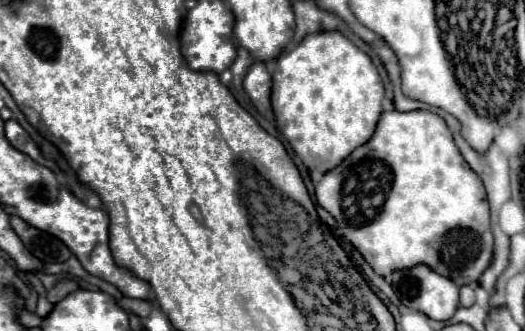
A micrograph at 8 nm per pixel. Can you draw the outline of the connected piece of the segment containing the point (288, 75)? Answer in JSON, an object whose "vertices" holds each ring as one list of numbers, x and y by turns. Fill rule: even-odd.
{"vertices":[[318,32,308,34,294,50,284,52,274,66,272,72,272,110,276,124,282,136,290,142,296,156,308,170,330,172,340,164,340,160,348,158,360,144,366,144,374,130,382,112,384,84,380,80,378,70,372,60,358,50,346,36,340,32]]}

